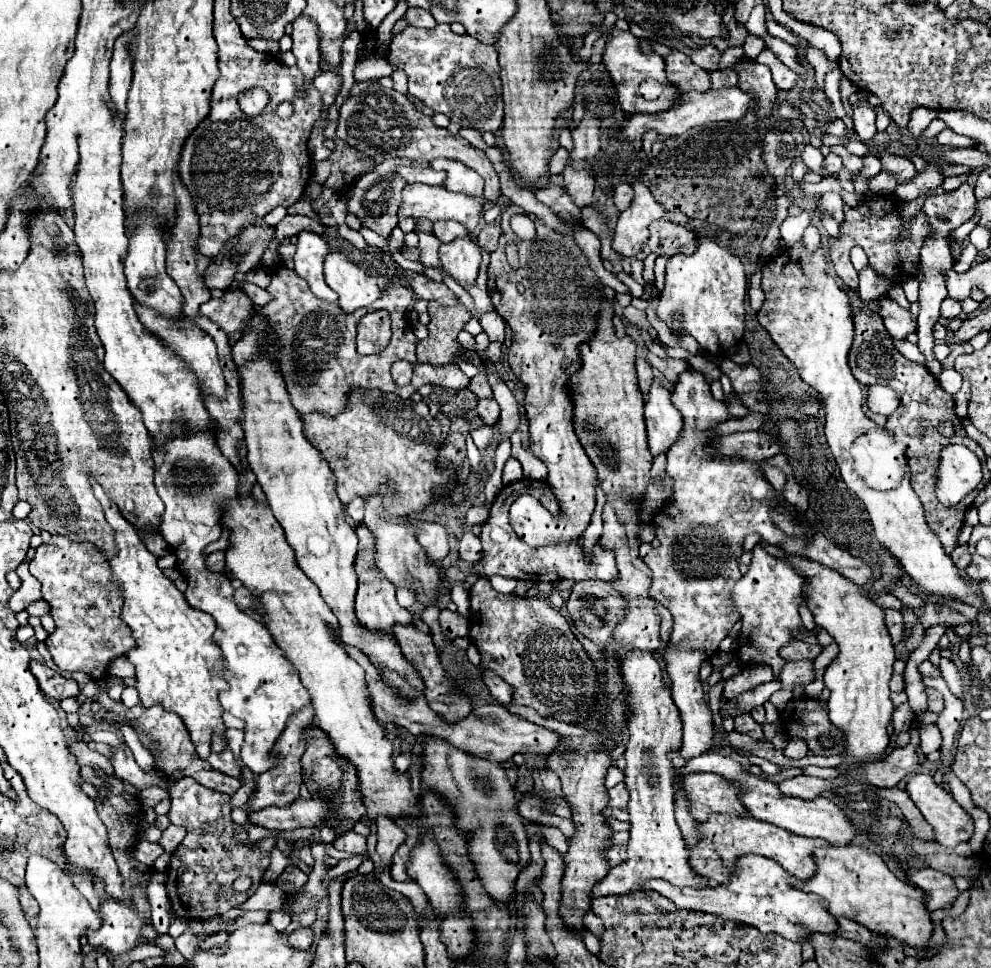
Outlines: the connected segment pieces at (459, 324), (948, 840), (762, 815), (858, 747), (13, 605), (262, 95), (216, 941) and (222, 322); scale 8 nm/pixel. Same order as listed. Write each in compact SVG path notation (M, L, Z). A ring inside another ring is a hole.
M436 301L428 303L428 313L428 337L416 343L418 361L434 367L454 365L458 355L458 333L470 321L472 313L464 305L442 307Z
M912 775L906 781L906 793L908 797L916 803L916 807L920 809L920 813L924 815L924 819L932 825L934 829L934 837L940 845L944 847L956 847L960 841L968 841L974 833L974 821L972 817L954 801L954 797L940 785L934 783L932 775Z
M708 751L708 753L702 753L698 757L692 757L678 771L680 773L696 773L696 771L714 773L714 775L724 777L730 783L736 783L738 785L738 799L742 801L744 809L754 819L772 823L772 825L776 825L780 829L792 831L794 835L816 837L816 839L824 839L832 847L844 847L844 845L852 843L852 839L858 833L856 823L852 819L848 819L846 811L840 809L838 805L834 805L830 799L826 799L826 797L816 797L816 799L810 799L810 801L804 801L804 799L784 799L784 795L780 795L780 791L776 791L776 783L766 781L764 777L758 777L758 775L750 773L738 761L734 761L732 757L720 755L718 751Z
M790 555L788 561L796 567L796 571L800 571L806 581L808 587L804 587L804 597L808 603L808 609L814 615L816 625L820 625L822 629L826 629L830 633L830 637L838 643L838 655L836 659L828 665L826 673L824 673L824 683L830 689L830 699L828 699L828 715L834 727L838 727L840 731L844 731L844 753L848 757L856 757L860 765L866 763L874 763L884 759L886 755L886 747L890 743L888 737L888 725L890 725L890 717L894 711L894 703L890 699L890 677L892 677L892 663L894 663L894 647L892 647L892 639L888 635L888 629L884 627L884 613L882 607L878 607L872 599L870 593L862 587L856 587L852 581L840 577L840 573L820 565L820 563L812 563L804 557L798 555Z
M24 560L16 569L18 577L20 577L21 585L18 591L14 591L14 595L8 599L8 609L12 613L20 613L24 611L24 607L36 599L40 599L40 583L30 575L29 561Z
M250 89L244 95L240 95L240 107L248 111L248 115L260 115L268 103L268 95L262 89Z
M221 932L214 934L207 938L205 941L202 941L197 948L195 948L195 951L198 949L206 950L206 949L212 949L216 948L217 946L222 946L224 943L226 943L228 939L228 933L227 932Z
M228 289L224 297L202 303L200 315L214 321L228 335L230 345L234 345L242 337L244 319L252 315L252 301L240 289Z

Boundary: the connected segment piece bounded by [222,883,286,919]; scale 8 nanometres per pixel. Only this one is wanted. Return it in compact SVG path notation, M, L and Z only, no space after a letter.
M260 883L256 893L248 897L248 901L236 909L230 909L226 915L222 915L224 919L238 919L240 915L244 915L246 911L276 911L284 905L284 893L276 883Z

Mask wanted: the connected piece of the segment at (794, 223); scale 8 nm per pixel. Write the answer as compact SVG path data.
M804 209L800 215L796 215L796 217L786 217L786 219L782 221L780 233L782 233L782 239L784 239L786 245L788 245L788 243L794 243L794 241L798 241L798 239L802 237L804 229L806 229L806 227L810 225L810 221L812 221L812 215L814 215L814 209Z

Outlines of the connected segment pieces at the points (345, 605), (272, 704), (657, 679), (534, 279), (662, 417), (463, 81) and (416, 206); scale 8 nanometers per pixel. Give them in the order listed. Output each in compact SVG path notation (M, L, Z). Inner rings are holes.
M254 359L246 367L240 367L240 379L244 387L244 439L248 447L248 467L256 475L260 487L266 493L268 505L286 533L288 545L296 553L298 567L320 589L322 599L338 617L340 639L358 647L370 657L372 663L384 663L394 671L408 671L408 661L400 653L398 643L372 635L372 631L360 631L354 615L356 595L356 571L354 559L358 551L358 537L354 527L344 519L344 505L334 491L334 475L322 453L304 437L298 411L290 403L286 383L268 359Z
M176 419L170 423L172 439L168 437L160 447L154 445L152 449L156 465L154 485L166 505L158 531L176 555L176 569L188 581L184 593L188 605L210 613L216 621L214 643L222 651L222 665L216 667L216 673L228 683L228 689L220 691L218 699L224 711L246 721L246 739L240 757L254 775L260 775L260 771L268 769L268 755L274 741L282 735L288 719L310 703L310 695L302 687L292 663L280 655L268 627L254 621L236 605L230 579L224 573L210 571L206 565L208 553L204 553L204 547L218 541L224 529L222 503L238 497L238 471L216 447L212 431L198 429L190 433L186 427L190 425L184 419Z
M622 645L616 651L620 673L624 681L624 703L628 707L628 751L626 757L626 787L630 791L628 813L632 821L630 841L628 841L628 859L616 867L610 867L606 877L600 879L590 897L600 895L624 895L640 889L646 879L666 879L674 885L696 885L706 883L698 875L692 875L688 867L688 853L680 833L680 827L674 819L674 767L670 753L680 751L682 747L682 721L678 707L666 687L662 677L662 669L652 653L634 649L630 645Z
M510 205L502 213L502 235L500 235L500 247L490 253L490 265L488 265L488 293L492 297L494 309L498 315L512 327L514 339L508 351L508 363L512 371L518 375L518 379L526 385L526 415L530 421L530 449L532 453L546 463L548 470L547 483L556 495L562 509L560 517L552 517L548 509L542 507L542 503L530 495L520 495L512 507L510 507L510 523L518 537L532 545L548 545L554 541L572 541L580 539L584 529L590 523L590 515L596 505L596 469L592 467L592 461L588 459L586 451L576 443L576 435L572 431L572 407L568 407L568 395L564 395L564 375L576 367L576 343L582 343L582 339L588 339L592 333L592 323L596 321L596 311L600 311L600 295L602 285L600 279L590 271L584 253L576 247L572 239L564 239L556 231L548 231L538 219L536 219L536 239L534 241L522 241L514 235L510 229L510 217L514 213L520 213L518 205ZM506 243L518 245L518 257L520 267L512 269L506 261ZM518 283L524 285L524 291L518 291Z
M654 379L648 389L644 419L648 431L648 447L652 455L668 451L668 447L682 431L682 415L670 401L670 391L658 379Z
M436 25L434 29L416 29L406 27L400 33L392 35L390 49L388 49L388 63L396 65L406 71L408 75L408 91L426 103L436 113L444 113L450 121L458 123L460 127L470 127L476 131L496 131L502 125L502 87L498 77L498 55L496 49L490 45L480 43L472 35L458 35L450 29L450 25Z
M406 185L402 191L402 203L398 209L398 219L404 217L426 217L430 221L454 219L464 223L470 233L474 233L480 219L482 203L468 199L466 195L450 193L444 187L432 185Z

